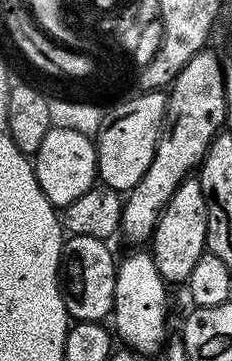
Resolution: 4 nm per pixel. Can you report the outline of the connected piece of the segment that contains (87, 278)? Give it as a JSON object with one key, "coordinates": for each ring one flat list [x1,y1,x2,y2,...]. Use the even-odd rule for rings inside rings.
{"coordinates":[[69,235,62,242,57,285,61,288,63,305,70,320,79,323,99,323,112,316,118,260,113,259,113,251,109,246,104,239,78,235]]}

